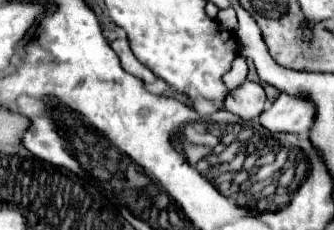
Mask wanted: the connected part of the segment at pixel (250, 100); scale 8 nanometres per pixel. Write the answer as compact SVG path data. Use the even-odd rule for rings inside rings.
M244 81L242 87L238 87L226 97L226 109L242 117L244 121L256 119L264 111L264 103L266 103L266 93L262 85L252 81Z

